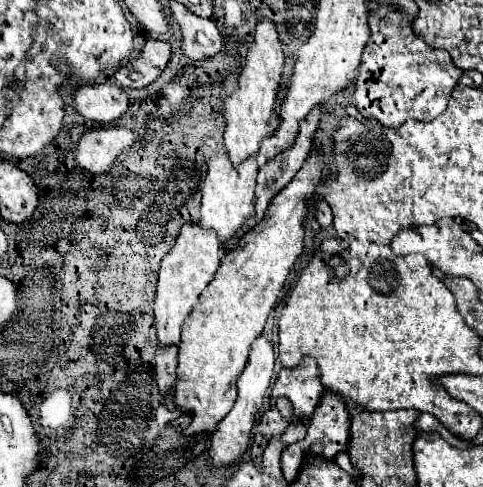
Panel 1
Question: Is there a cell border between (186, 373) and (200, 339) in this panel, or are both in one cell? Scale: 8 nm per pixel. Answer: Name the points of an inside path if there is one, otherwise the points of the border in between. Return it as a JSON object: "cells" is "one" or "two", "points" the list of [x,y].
{"cells":"one","points":[[190,355]]}

